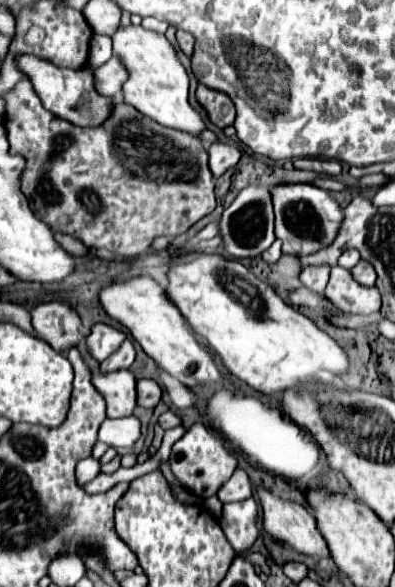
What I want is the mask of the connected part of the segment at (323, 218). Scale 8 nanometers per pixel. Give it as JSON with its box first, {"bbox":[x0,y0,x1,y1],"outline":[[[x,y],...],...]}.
{"bbox":[270,183,342,255],"outline":[[[284,183],[270,189],[274,215],[276,215],[276,237],[282,239],[282,253],[288,255],[310,255],[328,247],[336,237],[336,227],[340,227],[342,211],[332,195],[310,183]]]}

